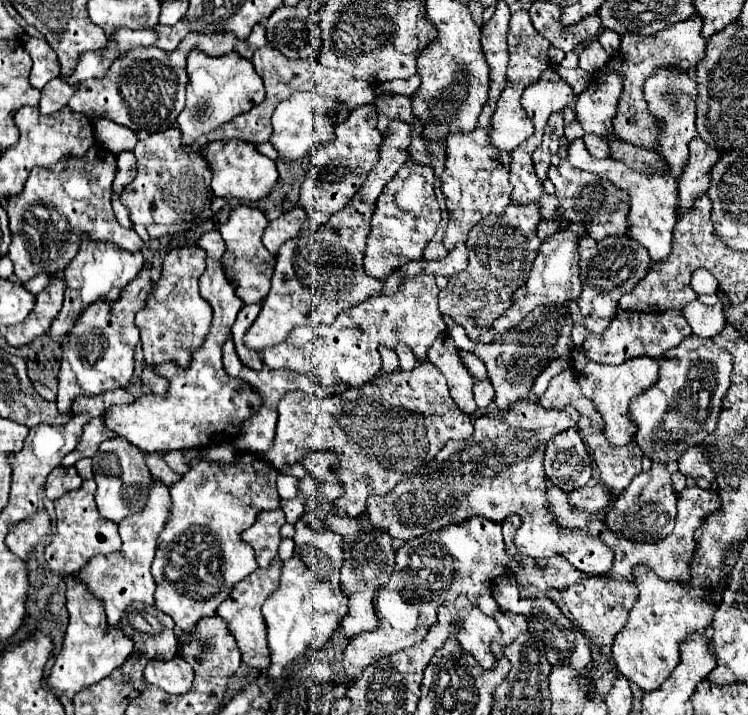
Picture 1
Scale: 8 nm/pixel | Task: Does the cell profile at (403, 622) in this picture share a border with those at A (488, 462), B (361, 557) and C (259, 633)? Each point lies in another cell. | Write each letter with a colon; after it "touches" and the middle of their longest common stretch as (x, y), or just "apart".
A: touches (454, 524)
B: touches (373, 601)
C: apart

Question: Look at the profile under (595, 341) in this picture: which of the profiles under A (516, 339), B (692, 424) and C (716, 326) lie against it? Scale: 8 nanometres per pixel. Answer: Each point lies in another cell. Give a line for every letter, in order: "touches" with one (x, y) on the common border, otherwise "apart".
A: touches (571, 336)
B: touches (675, 346)
C: touches (687, 321)

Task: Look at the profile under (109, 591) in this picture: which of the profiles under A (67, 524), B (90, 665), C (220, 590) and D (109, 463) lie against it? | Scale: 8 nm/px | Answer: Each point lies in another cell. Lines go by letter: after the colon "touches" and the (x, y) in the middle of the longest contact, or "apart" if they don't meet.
A: touches (106, 553)
B: touches (102, 605)
C: touches (156, 545)
D: touches (142, 507)

